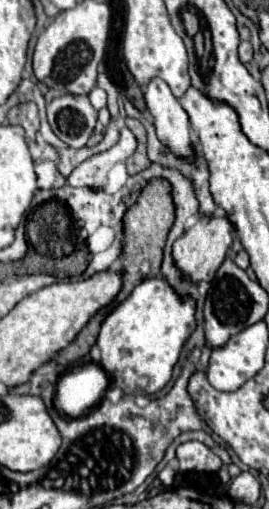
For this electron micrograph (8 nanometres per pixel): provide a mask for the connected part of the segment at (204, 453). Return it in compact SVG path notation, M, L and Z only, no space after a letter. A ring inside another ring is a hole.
M184 442L176 450L176 458L180 470L196 470L196 472L218 472L222 460L202 442Z

